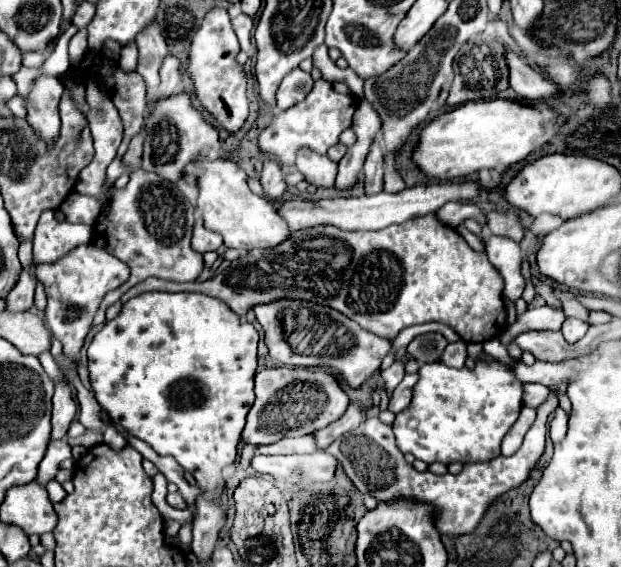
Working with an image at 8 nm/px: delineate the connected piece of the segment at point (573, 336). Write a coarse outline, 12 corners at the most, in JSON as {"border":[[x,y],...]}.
{"border":[[568,318],[562,326],[566,342],[574,344],[586,334],[582,320]]}

